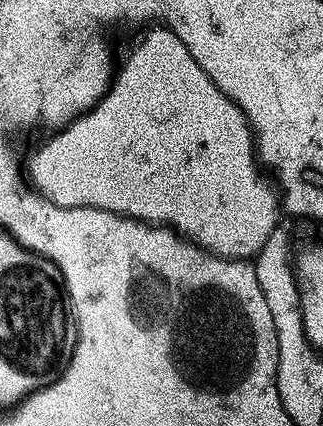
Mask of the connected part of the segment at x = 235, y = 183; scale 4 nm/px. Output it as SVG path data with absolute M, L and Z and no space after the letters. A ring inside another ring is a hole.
M159 24L154 28L144 30L147 31L140 36L139 43L135 47L118 46L105 32L100 34L99 55L103 58L103 70L107 73L107 86L99 90L99 98L95 98L91 106L83 106L83 110L79 110L79 114L75 114L72 118L67 118L67 122L59 122L59 126L44 126L39 129L37 132L39 142L31 154L31 159L28 162L26 159L25 162L26 177L38 193L58 206L97 208L105 212L120 214L122 218L136 218L137 221L146 222L152 226L166 226L175 233L183 235L187 241L200 246L202 250L216 254L218 258L254 259L262 252L264 244L269 240L276 226L280 225L281 198L272 179L261 169L251 125L248 124L241 108L233 104L233 100L229 100L229 96L225 96L225 92L221 92L221 88L213 84L213 80L209 80L201 64L193 60L189 48L185 48L185 44L181 44L179 37L168 30L166 25Z

